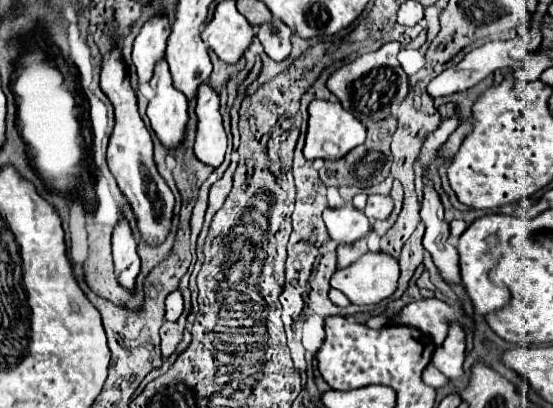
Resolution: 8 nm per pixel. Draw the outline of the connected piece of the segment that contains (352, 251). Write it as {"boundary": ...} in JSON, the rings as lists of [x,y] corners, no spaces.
{"boundary":[[[363,236],[363,240],[357,240],[355,244],[341,244],[337,248],[339,254],[339,268],[349,266],[351,262],[355,262],[357,258],[361,258],[363,254],[367,254],[367,236]]]}

